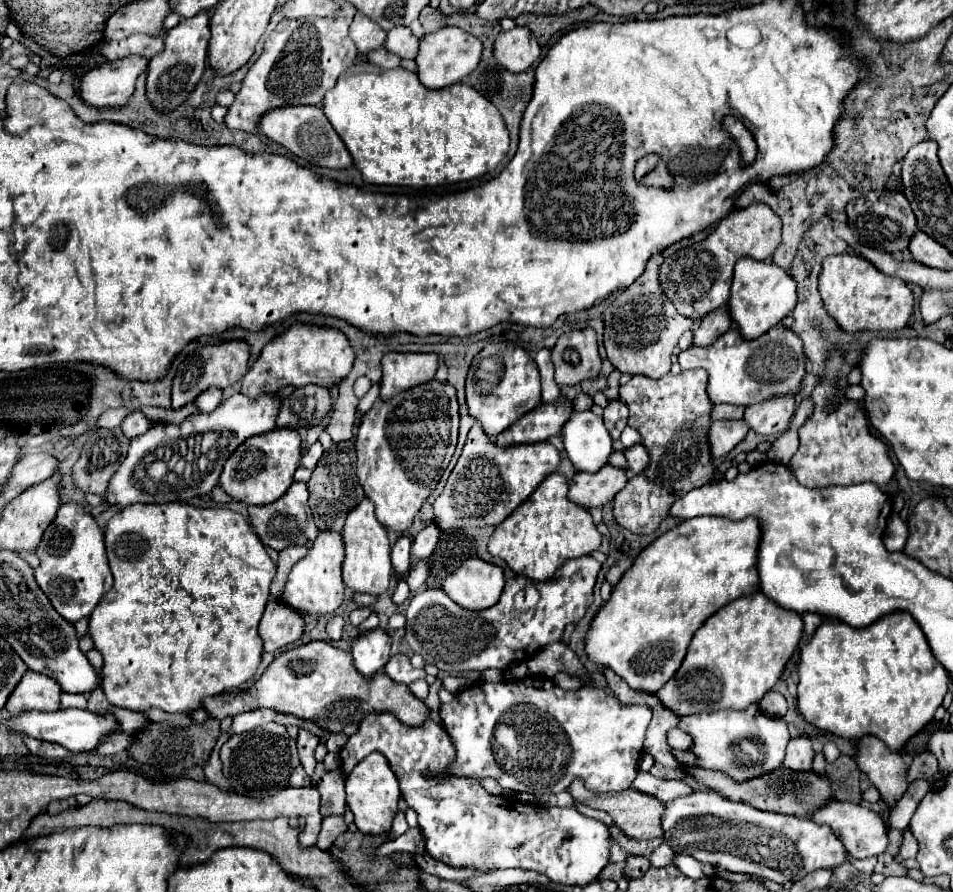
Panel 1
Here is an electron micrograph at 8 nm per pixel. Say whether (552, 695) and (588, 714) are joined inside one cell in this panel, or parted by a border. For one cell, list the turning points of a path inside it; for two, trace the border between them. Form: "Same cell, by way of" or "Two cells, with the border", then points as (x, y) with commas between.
Same cell, by way of (557, 705)

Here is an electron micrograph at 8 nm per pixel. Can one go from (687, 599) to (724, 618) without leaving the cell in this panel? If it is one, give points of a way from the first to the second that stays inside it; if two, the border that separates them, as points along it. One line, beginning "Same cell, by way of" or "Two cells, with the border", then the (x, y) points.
Two cells, with the border (670, 680), (679, 670), (695, 631), (702, 627), (703, 623), (711, 615), (717, 613), (719, 609), (735, 602), (737, 599), (742, 599), (760, 590)

